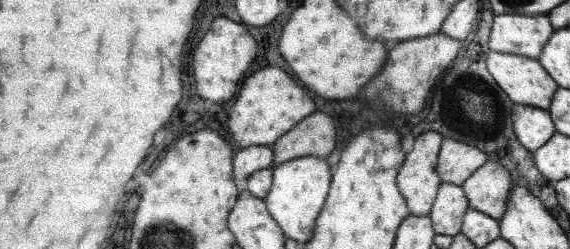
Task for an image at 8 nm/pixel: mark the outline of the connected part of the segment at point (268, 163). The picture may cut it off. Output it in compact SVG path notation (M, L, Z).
M253 145L235 154L235 180L245 186L247 178L259 170L270 169L275 164L274 145Z

